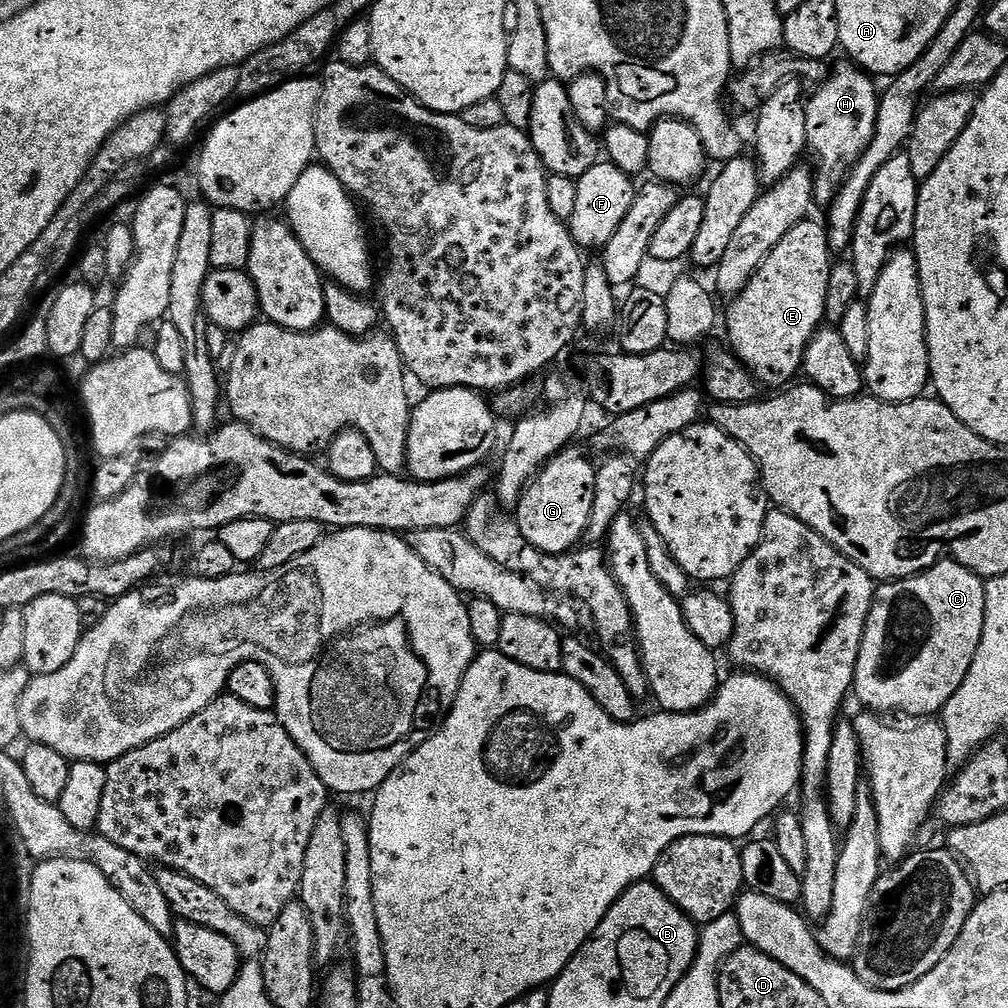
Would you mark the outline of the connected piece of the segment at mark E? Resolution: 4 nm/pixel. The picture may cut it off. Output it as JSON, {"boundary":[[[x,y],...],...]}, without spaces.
{"boundary":[[[815,218],[803,220],[774,246],[748,285],[729,303],[731,351],[765,389],[787,389],[801,375],[808,343],[825,323],[826,282],[830,282],[833,263],[827,227]]]}

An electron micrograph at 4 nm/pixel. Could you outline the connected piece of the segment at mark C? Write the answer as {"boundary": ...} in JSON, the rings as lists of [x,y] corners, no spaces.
{"boundary":[[[945,558],[941,560],[939,564],[929,568],[926,572],[920,572],[917,576],[908,576],[905,580],[893,580],[891,582],[881,583],[879,587],[875,589],[874,600],[875,603],[873,603],[870,614],[868,615],[866,630],[864,631],[862,646],[858,654],[858,662],[856,663],[854,696],[857,696],[857,698],[864,703],[861,705],[863,705],[865,709],[877,714],[888,714],[884,712],[892,712],[895,708],[900,712],[905,712],[908,716],[916,716],[912,718],[932,718],[937,714],[943,713],[946,702],[950,702],[954,690],[958,690],[958,686],[962,686],[962,682],[974,662],[974,654],[980,645],[984,615],[986,614],[984,580],[977,576],[975,572],[971,572],[969,568],[964,568],[960,564],[957,564],[955,560]]]}

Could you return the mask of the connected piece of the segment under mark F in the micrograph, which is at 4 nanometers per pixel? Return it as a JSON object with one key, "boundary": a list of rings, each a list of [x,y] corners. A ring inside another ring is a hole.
{"boundary":[[[598,162],[586,170],[586,174],[575,177],[577,197],[573,216],[566,222],[572,232],[574,242],[582,250],[588,248],[603,249],[605,244],[618,234],[618,226],[626,214],[630,214],[630,206],[634,206],[634,198],[638,184],[633,177],[628,176],[618,166],[607,162]]]}

